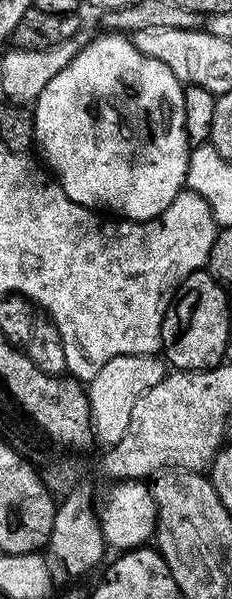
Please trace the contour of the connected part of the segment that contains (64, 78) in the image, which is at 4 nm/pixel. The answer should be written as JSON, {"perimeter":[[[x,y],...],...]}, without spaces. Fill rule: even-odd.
{"perimeter":[[[107,32],[96,40],[84,43],[79,52],[65,66],[45,90],[41,90],[39,99],[34,101],[33,115],[35,118],[35,144],[43,151],[46,167],[53,173],[54,179],[59,181],[59,185],[77,202],[86,208],[96,210],[106,210],[116,217],[124,220],[153,220],[156,219],[177,198],[179,192],[184,191],[187,183],[187,158],[189,155],[189,145],[185,134],[185,98],[183,97],[184,85],[180,84],[173,70],[165,66],[165,62],[157,62],[157,58],[149,58],[149,54],[141,54],[137,50],[134,39],[117,32]]]}

